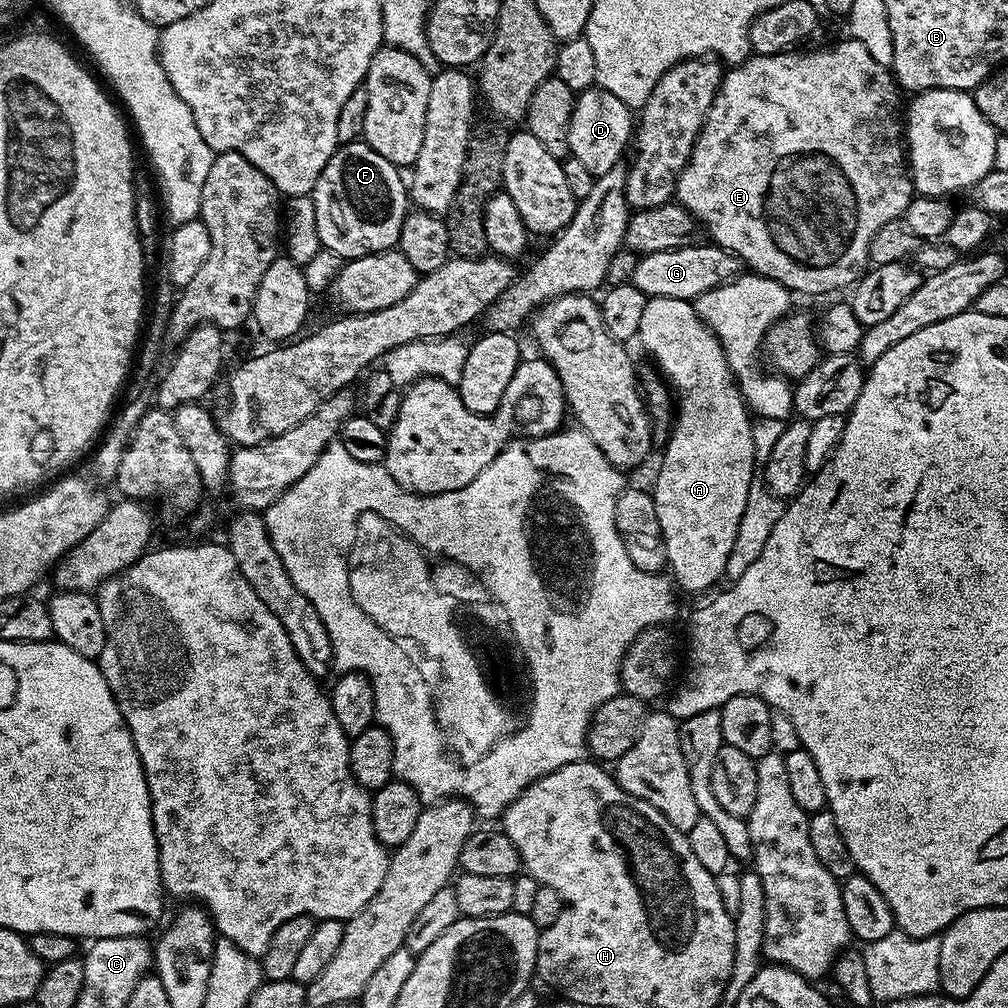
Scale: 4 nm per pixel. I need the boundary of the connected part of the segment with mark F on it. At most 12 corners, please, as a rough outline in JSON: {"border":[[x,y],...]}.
{"border":[[339,145],[310,194],[321,245],[345,261],[395,249],[401,169]]}

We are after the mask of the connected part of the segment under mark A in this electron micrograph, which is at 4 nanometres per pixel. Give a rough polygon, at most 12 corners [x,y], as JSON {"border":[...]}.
{"border":[[693,301],[639,340],[678,401],[650,488],[667,567],[724,576],[758,472],[754,420]]}

